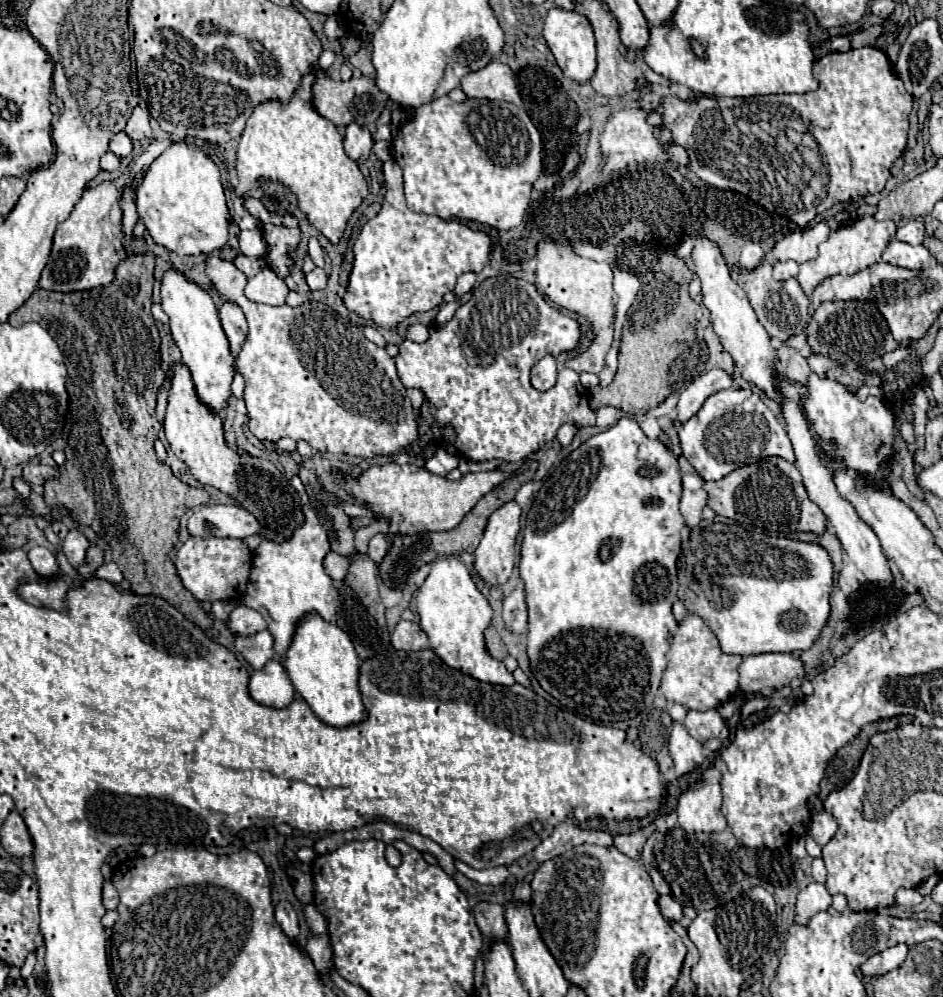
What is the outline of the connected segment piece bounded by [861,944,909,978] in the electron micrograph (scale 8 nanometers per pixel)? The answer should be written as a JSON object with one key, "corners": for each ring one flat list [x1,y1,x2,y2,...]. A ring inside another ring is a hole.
{"corners":[[899,944,899,946,893,946,893,948,887,948,885,952,881,954,875,954,871,958,867,958,867,962,861,966,861,974,863,978,873,978,873,976,881,976,885,974,887,970,893,970,897,966,901,966,901,962,905,960,907,956,907,946,905,944]]}

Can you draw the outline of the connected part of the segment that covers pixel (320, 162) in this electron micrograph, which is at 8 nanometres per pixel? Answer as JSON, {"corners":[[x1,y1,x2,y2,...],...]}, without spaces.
{"corners":[[323,52,319,56,319,60,311,66,311,72,307,72,301,78,301,86,293,92,293,98,289,102,283,104,279,98,271,98,271,100,265,100,261,104,257,104,251,118,247,120,247,126,241,134,241,138,239,138,235,158,237,158,239,186,243,188,243,192,255,188,261,180,279,180,279,182,283,182,297,196,299,208,307,214,307,220,323,236,327,236,333,244,337,244,339,238,343,236,347,220,361,206,361,202,367,198,369,186,367,186,367,180,365,180,363,172,359,170,357,162,353,162,345,154,343,138,341,138,337,126,333,122,329,122,327,118,323,118,321,114,317,114,317,110,313,108,313,102,311,102,313,100,313,86,319,78,319,70,327,72,331,68,333,60,335,60,333,52]]}

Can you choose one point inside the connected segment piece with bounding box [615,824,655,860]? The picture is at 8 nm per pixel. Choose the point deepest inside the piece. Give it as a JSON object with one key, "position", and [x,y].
{"position":[631,844]}

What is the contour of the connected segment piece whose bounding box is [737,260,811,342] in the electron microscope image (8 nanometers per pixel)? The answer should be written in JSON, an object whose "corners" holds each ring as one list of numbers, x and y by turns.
{"corners":[[763,260,755,270,745,270,739,274,737,284,745,290,751,308,755,310,759,322,763,324,763,328,767,330,767,334,771,338,779,338,779,340,789,340,791,336,799,334,805,330,807,322,809,322,809,306,811,306,811,298,801,290,797,278,789,278,789,280,775,280,771,276,771,264,767,260]]}

